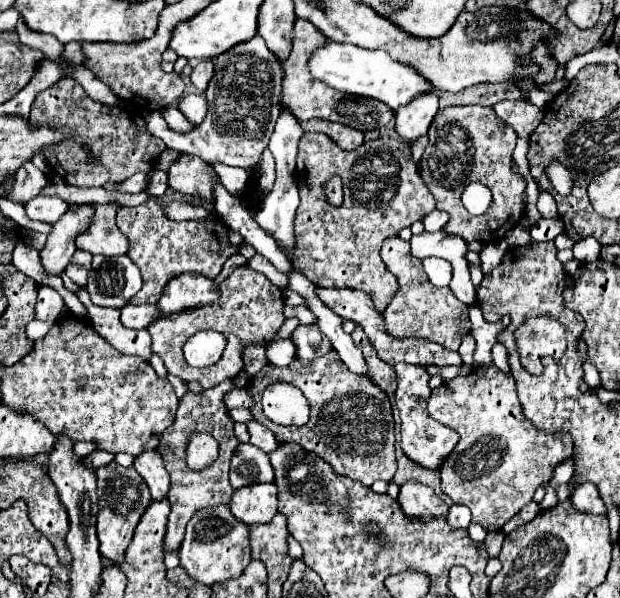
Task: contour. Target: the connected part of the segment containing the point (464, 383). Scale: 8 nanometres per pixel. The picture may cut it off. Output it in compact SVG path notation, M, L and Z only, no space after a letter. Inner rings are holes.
M494 365L474 367L466 377L444 381L432 391L428 413L460 435L456 449L440 469L442 491L452 499L452 503L466 505L472 511L472 523L480 523L486 531L500 531L504 523L508 523L526 503L532 501L536 489L552 479L554 467L572 455L572 437L562 431L558 431L558 435L548 435L546 431L536 429L520 411L516 381Z

